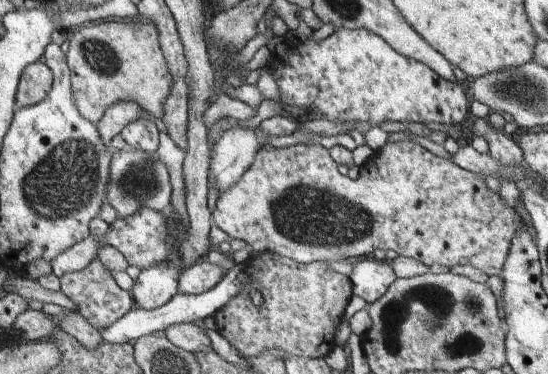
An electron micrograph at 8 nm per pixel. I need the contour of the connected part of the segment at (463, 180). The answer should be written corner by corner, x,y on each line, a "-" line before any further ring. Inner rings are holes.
396,138
391,142
387,142
384,145
384,149
374,152
361,167
359,167
359,177
353,181
349,177
343,177
339,171
337,171
337,163
329,157
329,151
321,144
297,144
288,147
275,147
269,145
260,146
255,159
248,167
247,171
243,173
241,179
225,189
223,193
218,195
215,211
213,211
213,221
215,225
232,237
232,239
243,239
247,245
254,249
256,252
277,253
281,257
288,257
293,261
300,264
307,265
314,261
341,261
341,259
352,259
355,255
356,259
363,258
363,255
371,255
373,253
373,237
375,237
375,249
381,249
386,251
387,249
393,249
395,253
398,253
401,257
413,258
421,261
425,265
431,267
433,263
439,263
439,265
445,265
452,268
455,266
471,265
479,271
483,271
485,275
501,276
503,273
503,263
507,259
509,249
511,247
511,239
515,235
515,231
521,227
522,218
519,213
515,213
511,207
507,207
501,199
499,193
492,191
487,187
487,183
483,180
481,174
470,172
469,170
459,167
452,161
443,159
431,154
427,149
423,148
420,144
415,143
409,138

